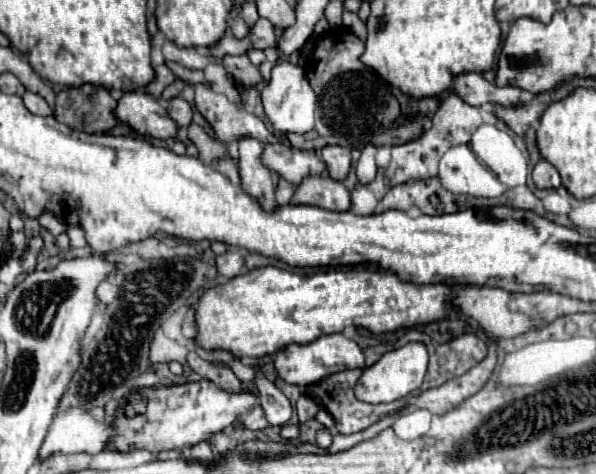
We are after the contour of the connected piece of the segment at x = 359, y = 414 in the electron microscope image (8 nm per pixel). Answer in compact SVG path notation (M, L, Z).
M361 368L341 370L317 384L303 388L303 394L313 398L321 408L325 408L333 420L335 428L341 434L353 434L371 426L379 416L373 412L371 404L365 404L355 398L353 386L361 376Z

